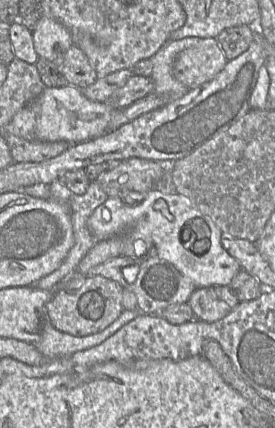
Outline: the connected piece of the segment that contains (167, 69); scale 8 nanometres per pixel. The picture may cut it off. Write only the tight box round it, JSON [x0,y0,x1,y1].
[150,37,200,103]

